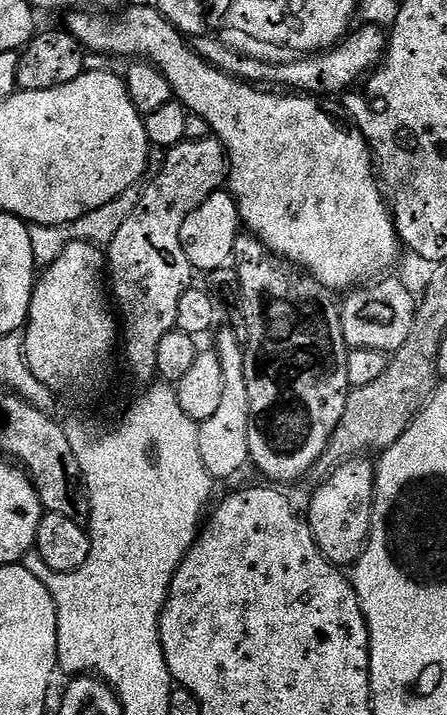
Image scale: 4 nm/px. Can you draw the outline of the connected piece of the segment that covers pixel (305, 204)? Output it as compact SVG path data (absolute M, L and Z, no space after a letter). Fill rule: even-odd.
M148 6L148 8L132 8L129 10L128 13L125 14L125 16L112 16L116 14L109 14L107 11L104 10L73 10L69 13L67 13L66 20L68 20L68 24L66 24L66 30L71 34L77 42L79 42L81 48L87 50L89 53L97 52L98 55L104 56L132 56L128 58L135 58L137 61L140 62L147 62L149 64L153 64L155 68L158 69L161 74L166 78L166 82L172 87L172 94L173 97L179 103L183 104L185 109L191 115L197 116L198 118L202 118L209 124L209 130L211 132L211 135L215 137L215 139L220 141L220 144L222 147L224 147L225 153L228 158L228 179L226 181L226 188L227 191L232 193L232 197L234 198L234 202L236 203L236 209L238 210L238 214L240 215L240 222L241 225L251 235L255 236L257 240L261 240L264 243L265 248L268 249L269 252L272 253L273 256L303 270L307 275L311 276L313 280L317 280L318 283L320 283L320 287L325 290L331 290L333 288L334 291L340 292L339 294L347 293L349 290L355 289L357 286L364 286L367 285L369 282L375 281L377 278L383 277L385 275L384 272L387 270L387 268L392 268L396 264L396 259L399 258L400 252L402 253L402 245L400 243L400 238L396 234L396 222L392 219L392 209L382 191L382 185L378 179L377 173L374 171L374 157L372 154L371 148L368 147L368 143L364 140L364 135L360 133L355 126L353 126L351 123L345 122L343 124L340 120L335 120L334 117L331 116L328 112L323 112L322 109L320 109L321 102L319 99L313 98L311 95L308 94L290 94L294 96L279 96L276 92L263 92L263 87L260 86L253 86L251 83L245 82L242 79L237 79L236 76L229 74L226 71L221 70L219 67L217 67L215 64L209 62L205 57L200 57L198 53L195 52L194 49L191 48L189 41L186 39L185 36L182 35L182 33L177 30L174 26L170 26L170 22L166 22L166 18L162 18L162 14L158 9L156 9L155 6Z

